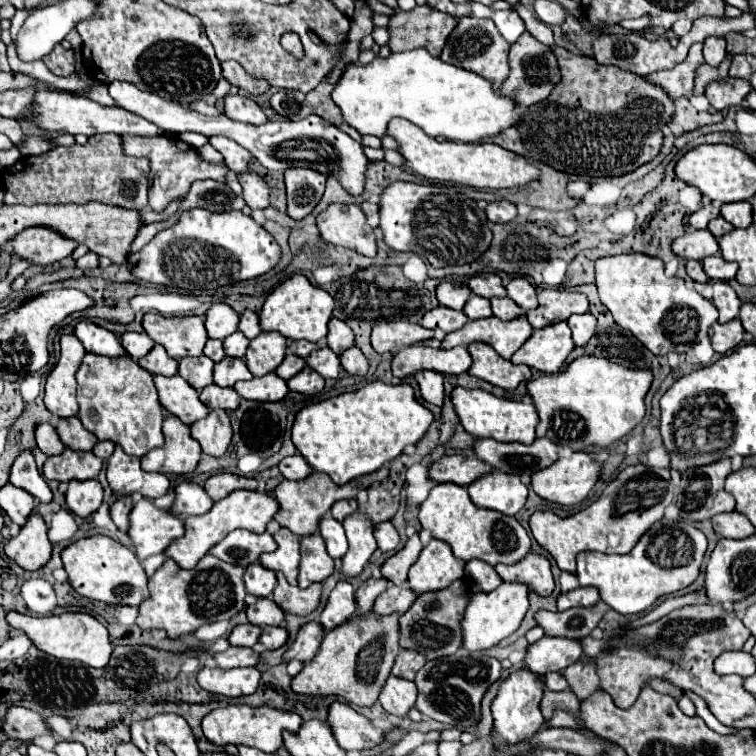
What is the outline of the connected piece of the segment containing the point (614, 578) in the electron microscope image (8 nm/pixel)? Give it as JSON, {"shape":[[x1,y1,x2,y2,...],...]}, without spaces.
{"shape":[[682,520,666,524,666,522,656,522,634,546,632,552,624,554,624,556,610,556,610,554,602,554,602,552,582,552,578,554,578,580,580,586,596,586,600,590,600,598,616,612,620,614,640,614,644,610,648,610,658,598,674,594,678,590,684,590,686,586,690,586,700,572,702,566,702,558,706,552,706,536,694,528,692,524,686,524]]}

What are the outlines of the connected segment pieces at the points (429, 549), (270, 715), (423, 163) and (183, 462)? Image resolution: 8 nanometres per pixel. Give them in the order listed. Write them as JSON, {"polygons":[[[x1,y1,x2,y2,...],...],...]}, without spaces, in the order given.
{"polygons":[[[430,540,418,562,408,572,408,586,414,594,438,592,464,576,464,562,456,558,446,542]],[[224,706,218,708,214,712,210,712,204,720,202,720,202,730,208,742,216,744,216,746,226,746,226,744,234,744,234,746,252,746,258,748,262,752,276,752,278,748,284,746,282,740,282,732,298,732,302,726,302,718,294,712,280,712,268,706,262,708,250,708,250,706]],[[394,118,388,124,388,136,396,138,400,146,400,154,406,158,406,164,416,174,430,178,430,180,444,180,444,182,456,182,456,184,464,184,472,188,498,190,498,188,520,188,540,178,540,168,536,164,492,142,458,144,452,140,438,140,402,118]],[[168,416,162,426,164,446,142,456,142,470,162,474,192,474,198,466,202,448,190,436,190,428,178,418]]]}

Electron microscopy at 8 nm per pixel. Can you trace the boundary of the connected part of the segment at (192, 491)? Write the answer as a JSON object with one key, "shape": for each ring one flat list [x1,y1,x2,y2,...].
{"shape":[[182,482,180,486,176,486,176,500,170,508,172,514,206,514,210,512,210,508,214,506,214,500,206,494,206,490,198,484,192,482]]}

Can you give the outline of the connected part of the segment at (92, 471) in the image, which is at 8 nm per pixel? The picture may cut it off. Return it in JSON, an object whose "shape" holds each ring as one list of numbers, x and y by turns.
{"shape":[[66,448,60,456,50,456,44,462,44,478,56,482,90,480,96,478,102,468,102,460,92,452,74,452]]}

